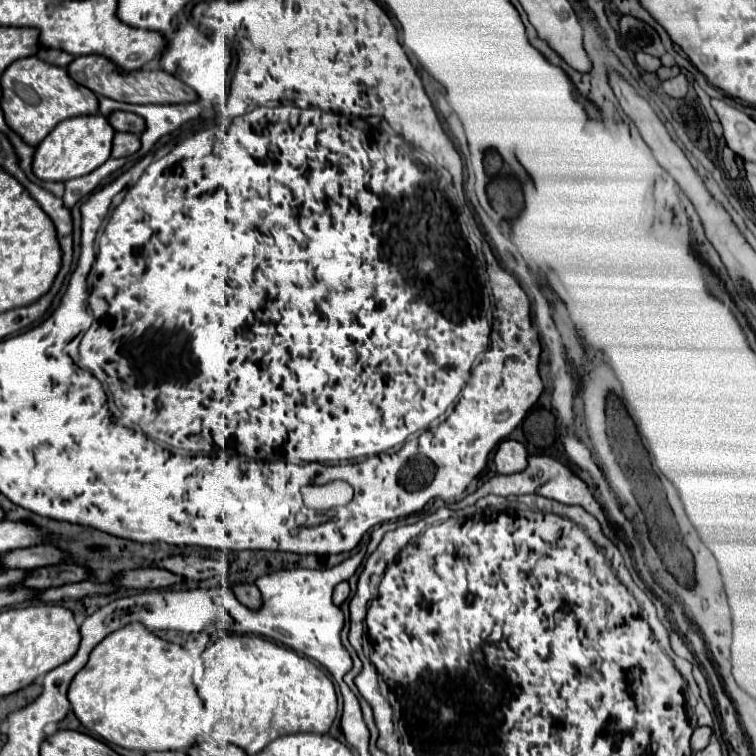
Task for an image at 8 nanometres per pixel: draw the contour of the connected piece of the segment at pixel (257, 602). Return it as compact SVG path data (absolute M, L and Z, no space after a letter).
M238 584L238 586L232 588L232 592L236 594L236 598L238 598L244 606L248 606L248 608L252 608L252 610L262 608L262 594L260 594L260 590L258 590L254 584Z

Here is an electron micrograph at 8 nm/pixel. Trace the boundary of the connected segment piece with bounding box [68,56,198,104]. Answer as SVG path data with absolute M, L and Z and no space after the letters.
M78 56L70 66L68 72L72 78L76 78L76 82L88 86L90 90L94 90L98 96L106 96L112 100L120 100L120 102L130 102L130 104L186 104L186 102L194 102L198 100L198 94L186 86L182 80L178 80L176 76L164 72L164 70L138 70L132 74L120 74L120 70L110 70L112 64L108 58L104 56Z

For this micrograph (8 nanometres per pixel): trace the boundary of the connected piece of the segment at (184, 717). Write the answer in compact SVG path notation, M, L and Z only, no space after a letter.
M128 624L110 636L106 636L90 654L86 666L74 676L68 700L76 718L82 726L106 742L128 750L178 750L188 752L194 744L199 744L207 739L213 739L220 744L230 742L230 718L224 706L208 704L200 698L198 686L204 680L204 662L202 654L194 656L186 652L182 646L166 642L152 632L148 632L140 624Z

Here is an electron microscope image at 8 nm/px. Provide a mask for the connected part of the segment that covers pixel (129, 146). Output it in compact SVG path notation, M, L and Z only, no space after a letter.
M116 134L114 146L112 146L112 158L130 156L140 150L140 138L136 134Z

